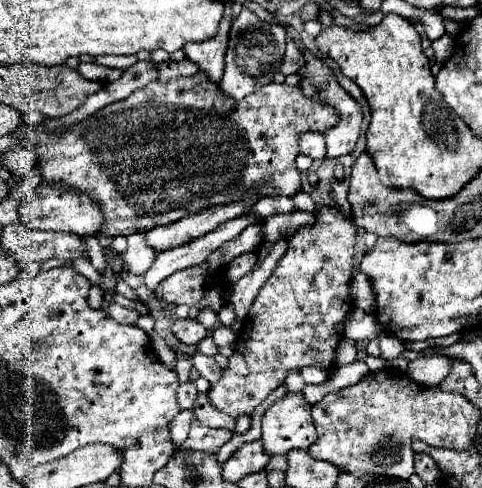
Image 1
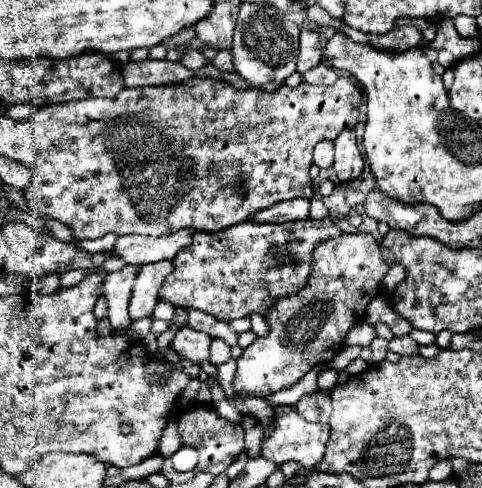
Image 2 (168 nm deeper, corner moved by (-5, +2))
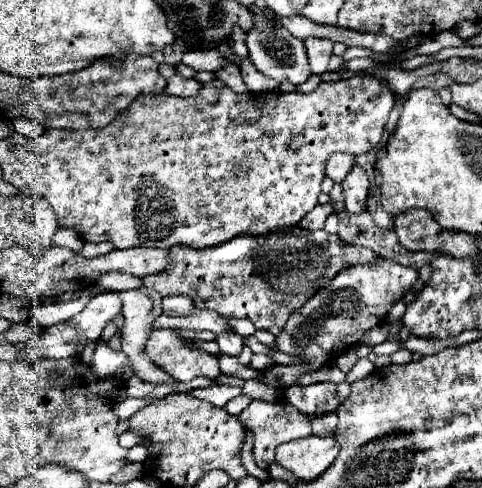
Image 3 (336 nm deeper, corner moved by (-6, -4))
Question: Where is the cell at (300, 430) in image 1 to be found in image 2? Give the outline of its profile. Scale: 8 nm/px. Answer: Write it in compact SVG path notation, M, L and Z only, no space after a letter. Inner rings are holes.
M296 408L290 410L280 410L276 412L276 420L274 420L274 430L272 434L262 442L262 456L276 462L278 466L288 462L288 460L296 460L300 462L304 468L314 468L324 454L324 446L328 442L330 436L330 426L328 424L314 424L304 420Z

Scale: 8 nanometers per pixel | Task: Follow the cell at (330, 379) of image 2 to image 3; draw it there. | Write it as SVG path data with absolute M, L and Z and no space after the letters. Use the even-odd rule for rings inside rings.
M347 382L341 384L311 384L311 386L291 386L284 391L284 395L299 408L299 412L307 416L325 416L335 412L345 398L349 396L351 388Z

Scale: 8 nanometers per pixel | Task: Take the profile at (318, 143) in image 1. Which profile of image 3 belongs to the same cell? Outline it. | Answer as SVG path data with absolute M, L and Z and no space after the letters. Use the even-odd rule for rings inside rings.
M333 154L327 160L327 176L333 178L337 184L341 184L345 180L345 176L351 172L353 166L355 166L355 156L351 156L351 154Z

